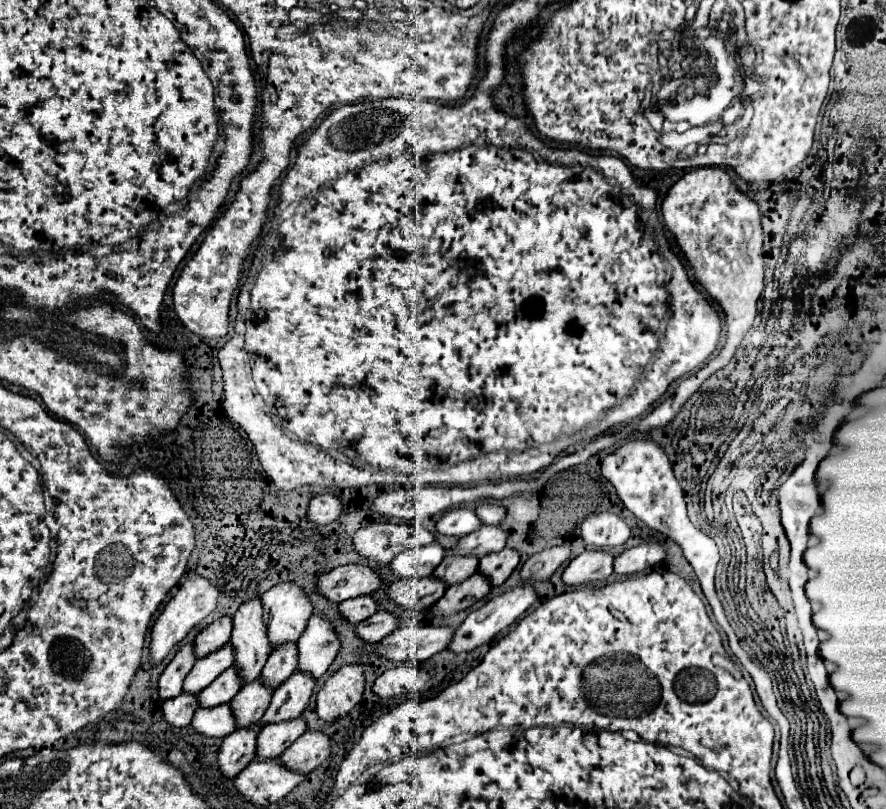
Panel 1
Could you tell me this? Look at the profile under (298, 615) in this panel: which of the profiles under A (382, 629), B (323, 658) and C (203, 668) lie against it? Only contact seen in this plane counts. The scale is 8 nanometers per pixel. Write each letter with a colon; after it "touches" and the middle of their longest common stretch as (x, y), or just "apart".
A: apart
B: touches (305, 628)
C: apart

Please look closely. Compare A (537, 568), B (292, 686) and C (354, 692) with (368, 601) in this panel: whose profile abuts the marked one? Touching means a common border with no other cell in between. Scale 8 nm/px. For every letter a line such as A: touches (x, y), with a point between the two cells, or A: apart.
A: apart
B: apart
C: apart

